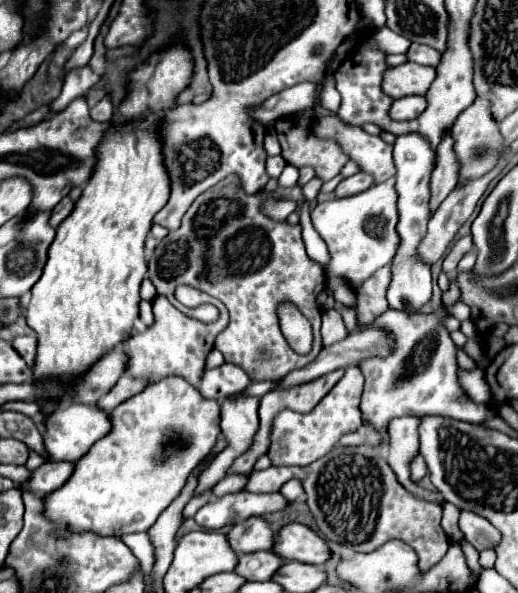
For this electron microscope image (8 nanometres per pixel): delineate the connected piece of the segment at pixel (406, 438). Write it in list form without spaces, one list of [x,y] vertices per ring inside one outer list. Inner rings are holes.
[[[400,417],[394,419],[390,425],[390,439],[392,445],[388,447],[388,465],[392,467],[396,479],[406,487],[414,497],[422,497],[426,501],[440,503],[444,499],[438,499],[438,493],[426,491],[412,483],[410,479],[410,465],[412,459],[420,453],[420,437],[418,437],[418,427],[420,427],[420,417]]]

